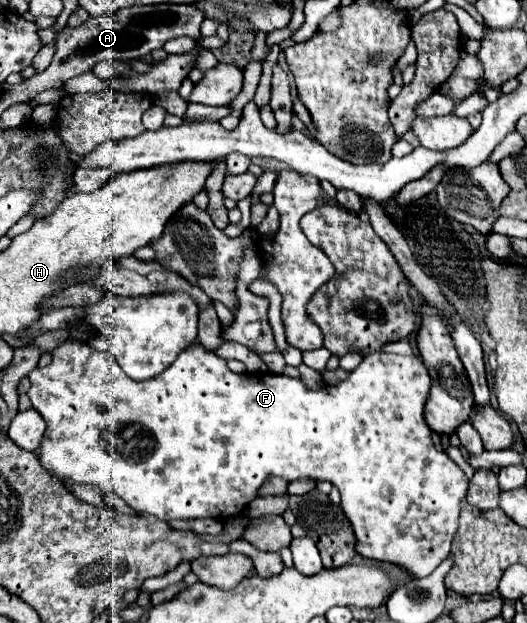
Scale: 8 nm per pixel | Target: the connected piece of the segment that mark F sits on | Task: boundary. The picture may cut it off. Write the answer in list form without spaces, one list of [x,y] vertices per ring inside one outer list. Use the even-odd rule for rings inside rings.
[[[74,338],[62,342],[62,344],[60,344],[58,348],[54,348],[50,354],[52,354],[52,362],[50,362],[46,368],[40,368],[40,366],[38,366],[38,368],[34,368],[34,370],[28,374],[28,378],[30,378],[28,398],[32,400],[32,408],[34,408],[36,412],[40,412],[40,416],[46,420],[46,432],[44,432],[44,438],[42,438],[42,442],[40,442],[40,448],[38,448],[38,460],[40,460],[40,464],[42,464],[52,476],[56,476],[60,482],[64,482],[64,484],[94,484],[94,486],[100,488],[102,494],[108,494],[108,492],[118,494],[118,496],[120,496],[130,508],[134,508],[138,514],[152,514],[152,516],[156,516],[158,520],[168,522],[168,520],[190,520],[190,518],[218,518],[218,520],[222,520],[222,518],[240,514],[240,512],[242,512],[242,510],[244,510],[244,508],[258,496],[258,488],[260,488],[260,486],[264,484],[264,480],[270,478],[270,476],[280,476],[280,478],[284,478],[284,480],[288,480],[288,482],[294,482],[294,480],[300,480],[300,478],[312,478],[312,480],[316,480],[316,482],[318,482],[318,480],[326,480],[326,482],[330,482],[332,486],[336,486],[336,488],[340,490],[340,496],[342,496],[340,506],[342,506],[344,514],[348,516],[348,520],[352,522],[354,534],[358,536],[358,554],[362,554],[362,556],[366,556],[366,558],[382,560],[382,562],[394,562],[394,564],[400,564],[400,566],[406,568],[414,578],[424,578],[424,576],[432,574],[434,568],[448,556],[448,552],[450,552],[450,544],[452,544],[452,538],[454,538],[454,532],[458,530],[460,502],[462,502],[464,496],[466,496],[468,480],[466,480],[462,468],[460,468],[454,460],[450,460],[448,454],[438,452],[438,450],[434,448],[434,442],[432,442],[432,430],[430,430],[430,426],[428,426],[426,420],[424,420],[424,406],[426,406],[426,398],[428,398],[428,394],[430,394],[432,378],[430,378],[430,372],[428,372],[426,364],[422,362],[420,356],[414,356],[414,354],[410,354],[410,356],[400,356],[400,354],[388,354],[388,352],[378,350],[378,352],[372,352],[372,354],[364,356],[362,364],[360,364],[356,370],[352,370],[350,376],[348,376],[344,382],[340,382],[340,384],[336,384],[336,386],[322,386],[322,388],[318,388],[318,390],[310,390],[310,388],[304,386],[302,380],[298,380],[298,378],[290,378],[290,376],[284,376],[284,374],[262,374],[262,376],[258,376],[258,374],[248,374],[248,372],[246,372],[246,374],[234,374],[234,372],[226,366],[226,360],[224,360],[224,358],[220,358],[218,354],[206,350],[200,342],[192,342],[188,348],[184,348],[184,350],[180,352],[180,356],[174,360],[174,364],[172,364],[166,372],[162,372],[162,376],[156,376],[156,380],[146,380],[146,382],[130,380],[130,378],[122,372],[120,364],[114,360],[114,356],[112,356],[110,352],[100,352],[100,350],[88,346],[86,342],[80,342],[80,340],[74,340]]]

